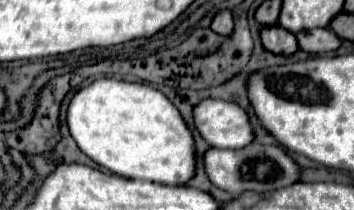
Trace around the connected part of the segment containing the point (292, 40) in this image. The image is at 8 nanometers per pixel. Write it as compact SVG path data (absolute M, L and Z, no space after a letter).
M270 26L270 28L262 28L262 44L268 52L272 54L294 54L298 50L298 40L294 34L290 34L288 30L280 28L280 26Z

